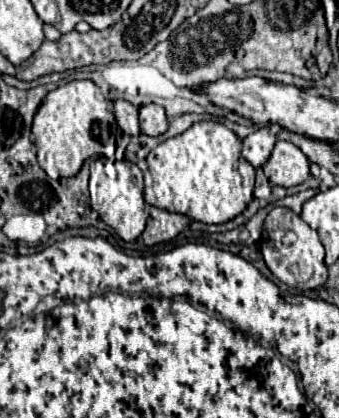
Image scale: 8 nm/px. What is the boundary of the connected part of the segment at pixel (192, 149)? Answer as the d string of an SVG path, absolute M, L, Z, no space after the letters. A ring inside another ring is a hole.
M199 121L193 123L185 133L171 137L157 145L137 166L143 172L144 199L147 205L187 215L201 223L227 223L241 215L247 205L253 201L255 185L255 167L241 155L241 139L217 121Z

